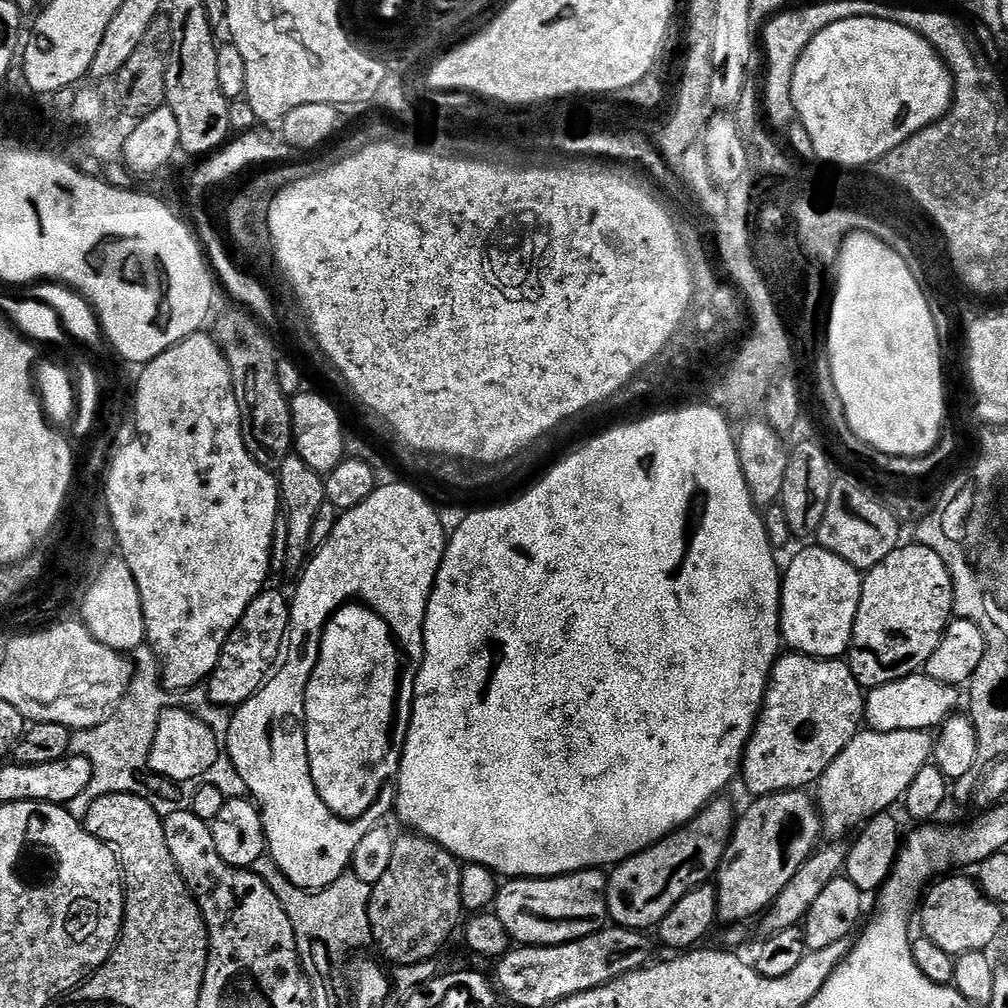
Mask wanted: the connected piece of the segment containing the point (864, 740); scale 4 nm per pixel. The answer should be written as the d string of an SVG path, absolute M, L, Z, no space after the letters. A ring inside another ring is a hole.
M931 731L857 732L850 746L846 746L846 750L842 750L842 754L838 754L830 766L826 766L814 788L823 835L844 838L840 836L846 835L851 828L859 829L872 817L887 813L891 804L899 805L903 801L904 791L918 775L918 770L932 760L933 743Z

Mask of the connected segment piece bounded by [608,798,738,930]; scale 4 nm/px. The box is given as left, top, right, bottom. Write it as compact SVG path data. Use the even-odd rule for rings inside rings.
M717 798L707 804L690 823L652 844L645 852L622 860L608 876L608 914L613 925L637 930L655 929L666 914L692 888L715 877L738 819L732 809Z

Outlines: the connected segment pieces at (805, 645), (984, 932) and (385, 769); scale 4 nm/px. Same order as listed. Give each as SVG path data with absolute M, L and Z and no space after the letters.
M819 546L804 548L783 569L780 585L780 634L785 645L801 656L817 656L820 660L834 660L847 653L852 642L854 618L858 614L861 573L850 562L830 554L830 550Z
M948 874L937 879L923 893L922 903L918 908L919 931L954 958L970 952L991 949L991 944L999 938L1000 931L1004 928L1005 909L995 904L971 875L968 875L969 877L952 875Z
M349 602L343 608L339 608L328 619L328 624L322 634L318 662L314 666L314 674L310 674L310 682L306 686L306 718L304 719L304 729L306 730L306 754L310 758L310 778L314 778L314 786L318 790L322 802L326 802L326 806L335 816L341 816L344 820L358 818L362 814L366 814L366 810L373 808L381 799L380 791L387 784L389 787L390 781L400 770L400 752L398 751L397 745L396 748L392 745L392 723L396 720L396 712L398 713L401 671L402 653L397 645L396 637L392 635L390 626L386 626L384 619L375 610L368 607L367 604Z

